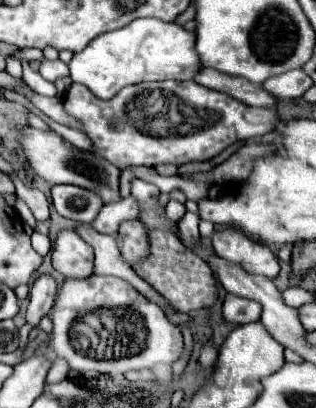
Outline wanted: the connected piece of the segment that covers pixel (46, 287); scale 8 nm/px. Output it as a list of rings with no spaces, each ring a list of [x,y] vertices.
[[[50,274],[38,276],[34,286],[30,288],[30,304],[28,304],[28,312],[26,312],[26,320],[32,326],[38,326],[40,318],[50,312],[50,308],[54,306],[56,292],[58,292],[56,280]]]

